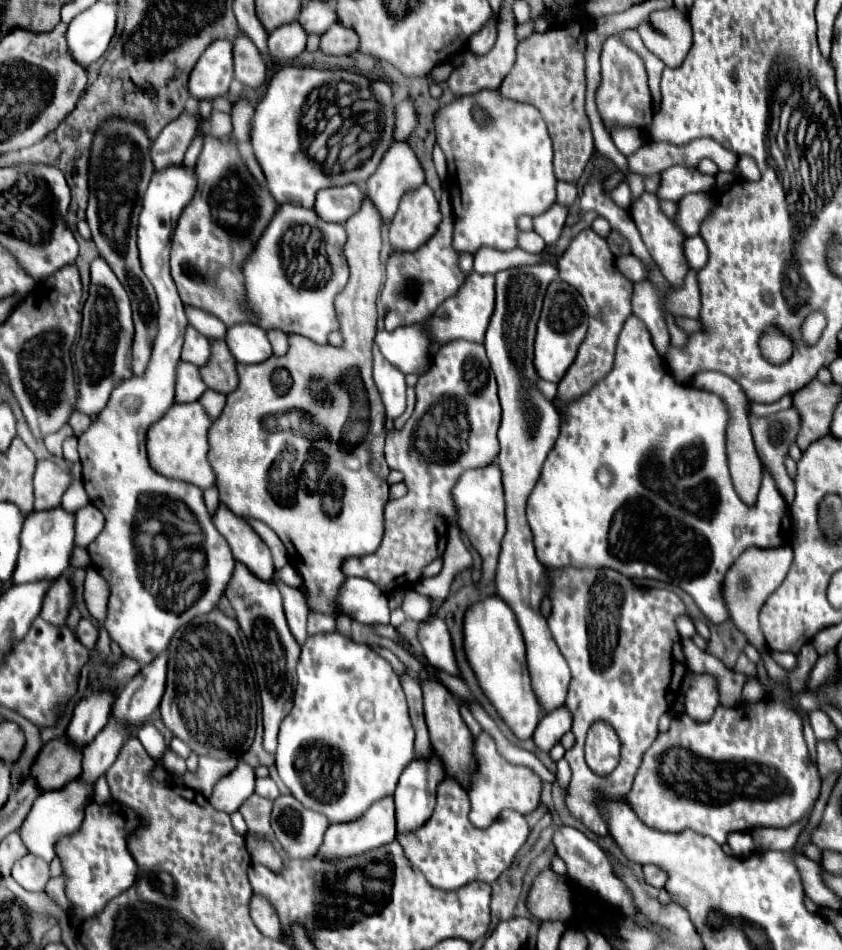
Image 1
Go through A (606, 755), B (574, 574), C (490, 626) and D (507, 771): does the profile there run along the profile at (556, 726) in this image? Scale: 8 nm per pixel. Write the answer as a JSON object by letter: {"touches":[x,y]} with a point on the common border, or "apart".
{"A":"apart","B":{"touches":[572,715]},"C":{"touches":[537,725]},"D":"apart"}

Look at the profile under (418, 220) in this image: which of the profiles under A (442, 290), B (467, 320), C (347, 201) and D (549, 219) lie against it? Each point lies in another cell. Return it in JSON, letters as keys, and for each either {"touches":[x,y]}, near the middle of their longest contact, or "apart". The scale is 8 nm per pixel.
{"A":{"touches":[430,237]},"B":"apart","C":"apart","D":"apart"}

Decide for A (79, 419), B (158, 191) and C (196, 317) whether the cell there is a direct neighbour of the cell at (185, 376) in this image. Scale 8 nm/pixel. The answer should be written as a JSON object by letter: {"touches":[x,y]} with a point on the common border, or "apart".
{"A":"apart","B":{"touches":[175,381]},"C":"apart"}

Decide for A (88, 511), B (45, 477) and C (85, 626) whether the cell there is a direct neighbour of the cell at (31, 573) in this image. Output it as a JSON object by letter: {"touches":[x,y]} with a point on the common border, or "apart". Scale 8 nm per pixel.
{"A":{"touches":[74,529]},"B":{"touches":[47,509]},"C":"apart"}

